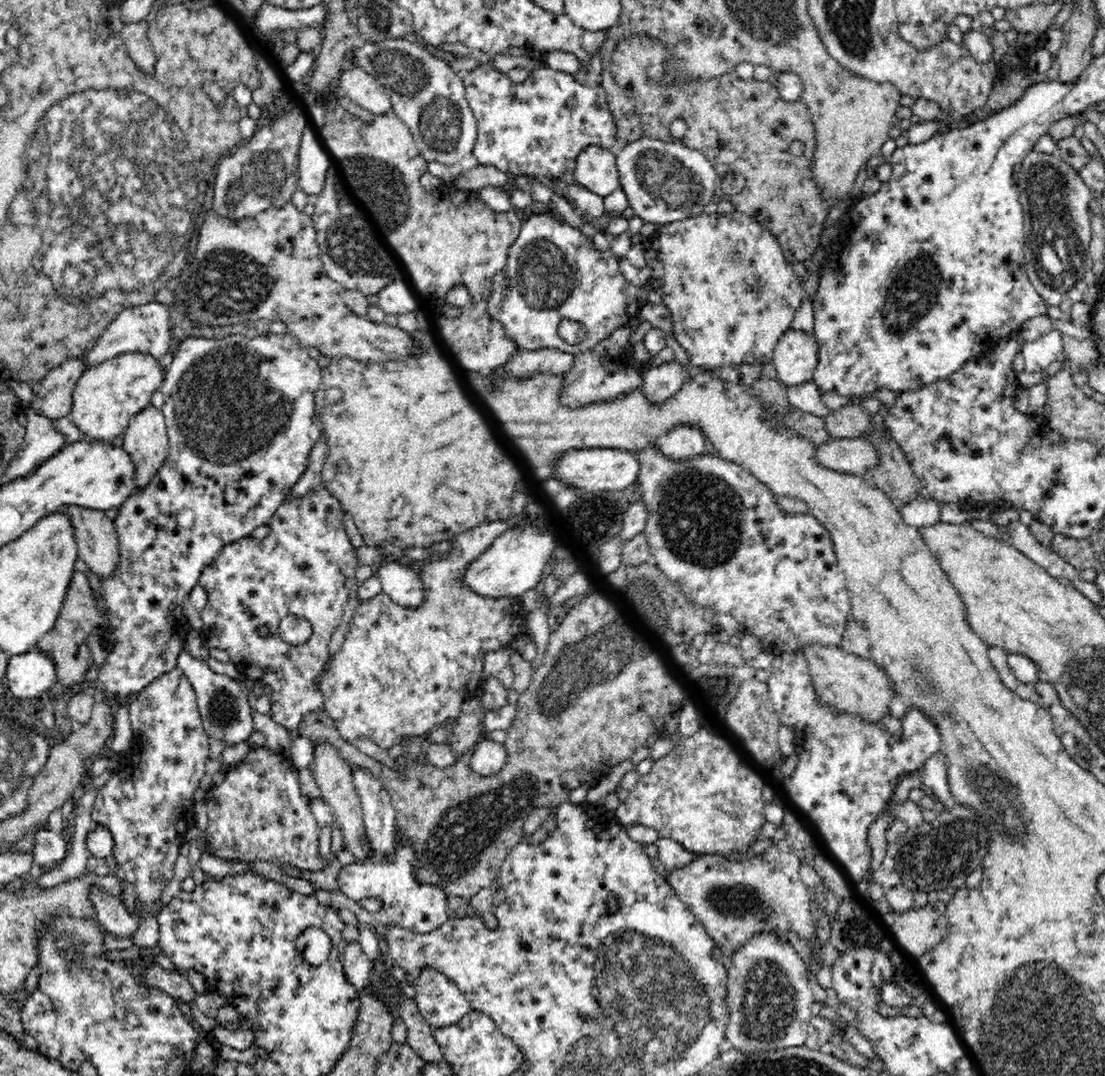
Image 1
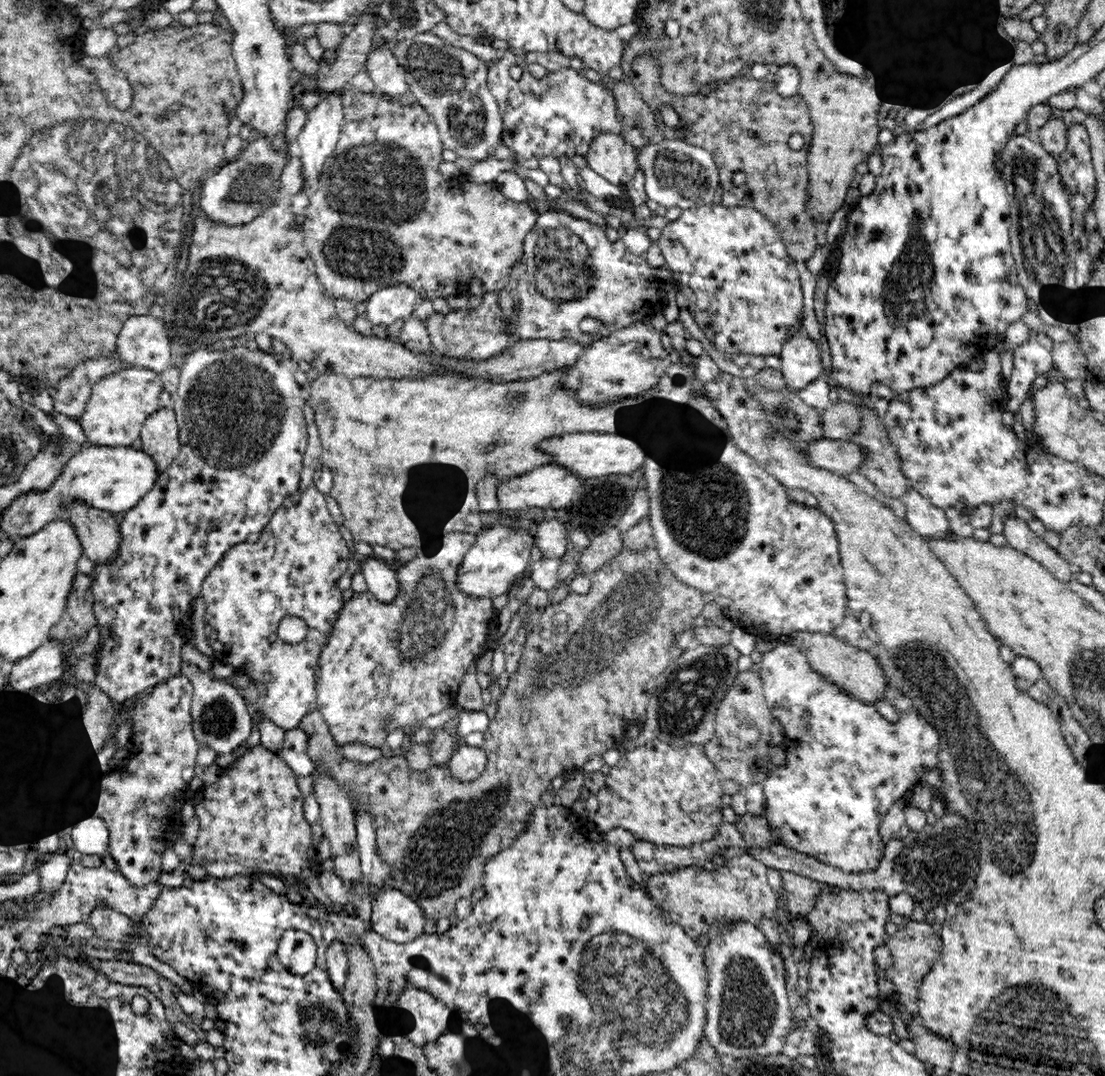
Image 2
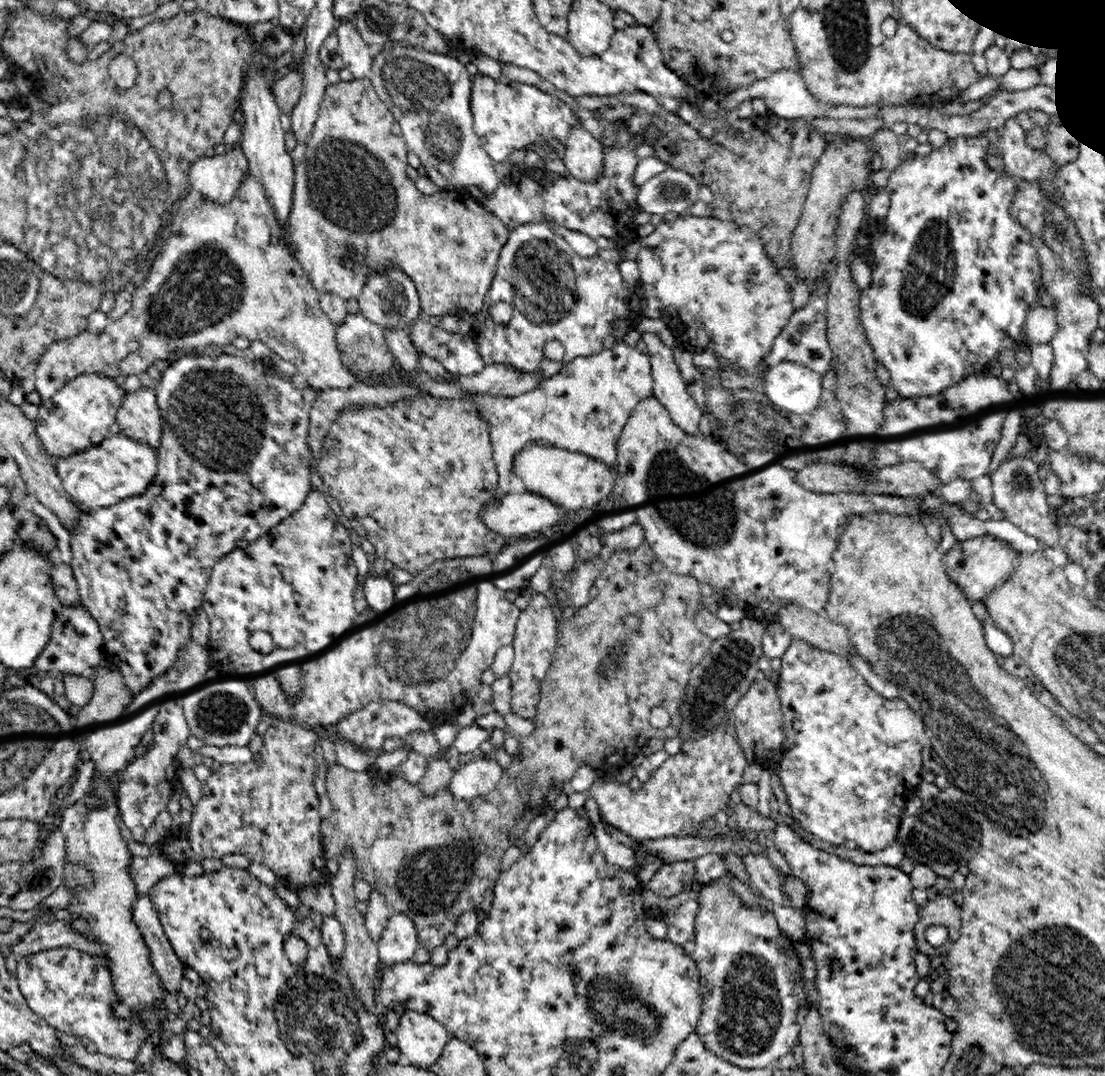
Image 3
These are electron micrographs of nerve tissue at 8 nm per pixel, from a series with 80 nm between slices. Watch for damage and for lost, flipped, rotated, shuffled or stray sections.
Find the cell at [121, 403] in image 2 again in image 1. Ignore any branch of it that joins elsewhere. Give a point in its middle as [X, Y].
[106, 399]

